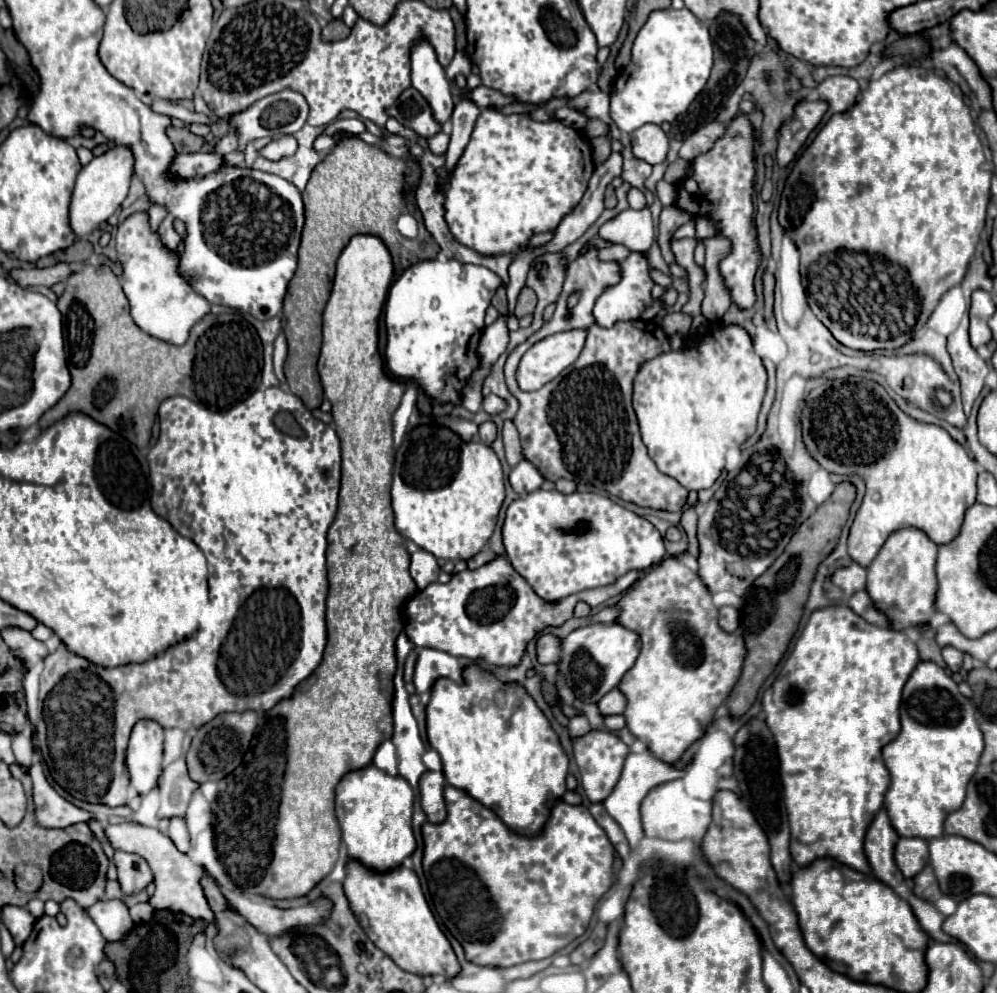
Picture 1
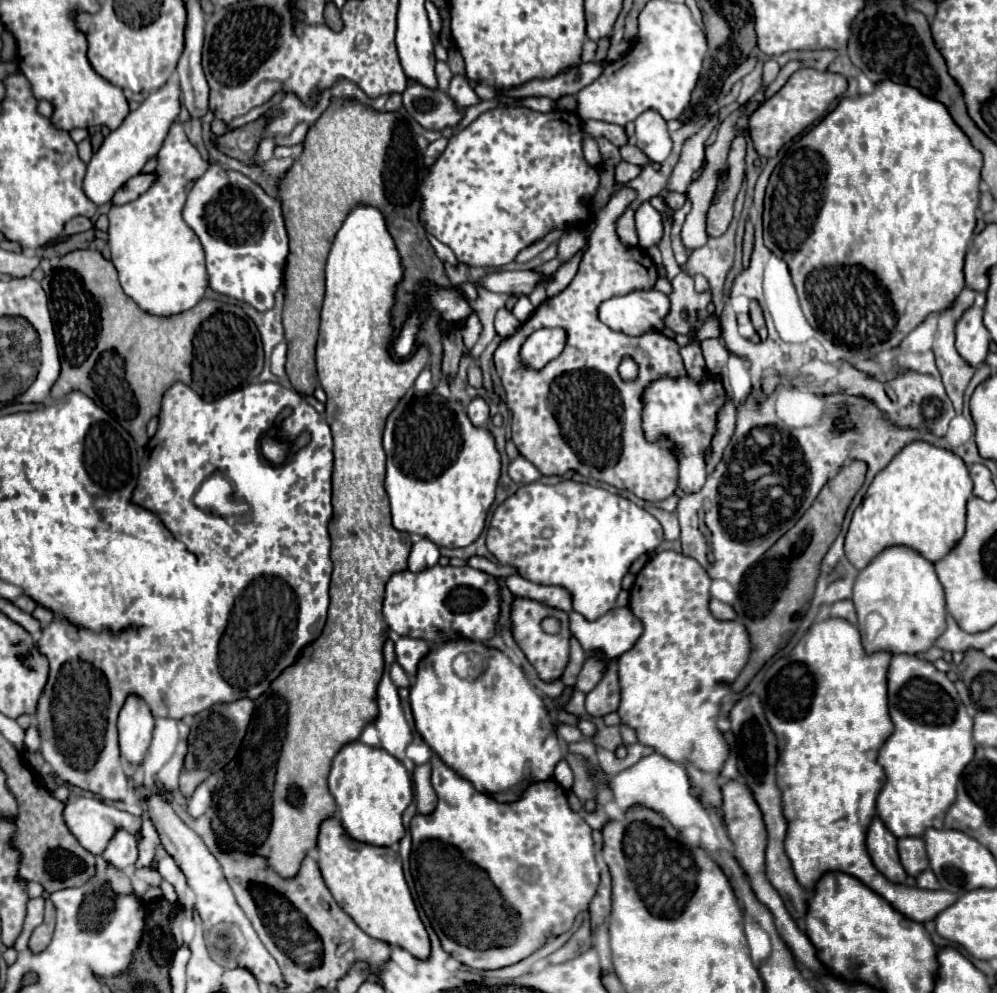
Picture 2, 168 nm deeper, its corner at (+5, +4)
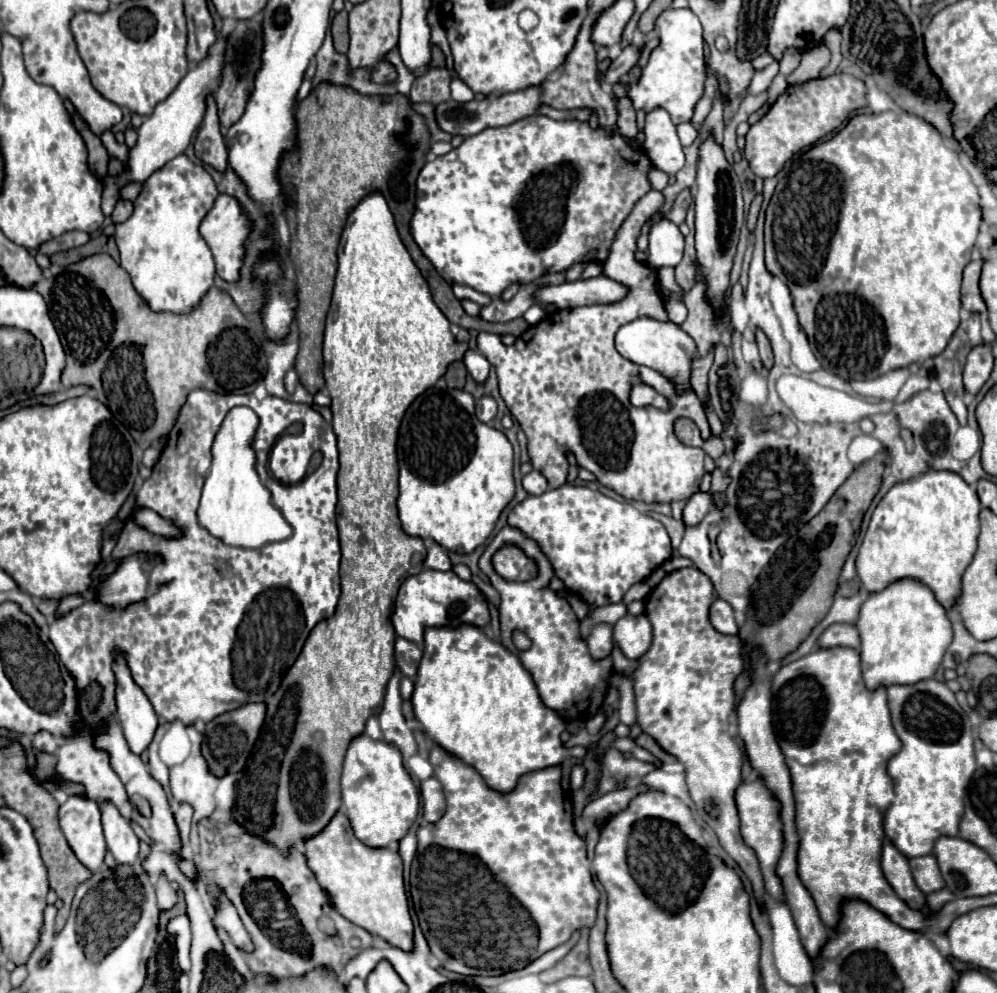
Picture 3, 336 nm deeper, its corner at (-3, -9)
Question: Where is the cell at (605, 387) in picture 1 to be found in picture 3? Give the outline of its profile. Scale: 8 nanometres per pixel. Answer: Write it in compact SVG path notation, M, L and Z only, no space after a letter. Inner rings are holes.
M650 190L646 196L642 196L632 214L626 218L626 222L620 226L612 248L610 256L602 262L602 272L628 286L628 296L626 300L608 304L608 306L580 306L572 310L556 310L552 314L546 314L544 320L536 326L530 326L512 346L504 346L500 336L490 332L480 332L476 338L478 350L486 356L490 364L494 364L496 374L498 374L498 384L500 384L500 396L518 420L520 428L528 436L528 454L532 460L534 470L542 472L550 488L558 488L566 482L568 474L568 462L566 462L566 452L574 452L576 462L580 468L590 470L600 484L616 490L628 500L642 500L642 502L674 502L674 500L688 500L692 494L698 492L700 488L700 478L704 476L704 456L706 452L702 448L688 448L684 446L676 436L674 436L674 420L680 416L686 416L696 422L696 426L702 432L702 440L710 438L710 428L706 420L706 412L696 398L694 392L688 392L686 396L676 396L672 384L658 374L652 368L632 364L630 360L622 358L616 348L614 348L614 334L624 322L632 322L634 318L647 316L661 322L668 321L668 314L665 310L660 296L654 290L656 284L656 272L634 260L636 252L636 240L640 236L640 228L662 208L664 196L658 190ZM634 384L648 384L660 394L668 396L672 402L672 410L662 412L654 406L642 406L636 408L630 402L630 390Z

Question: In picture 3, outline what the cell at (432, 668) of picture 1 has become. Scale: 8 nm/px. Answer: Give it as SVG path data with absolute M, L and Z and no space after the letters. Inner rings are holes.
M396 638L394 650L396 650L396 664L402 670L402 674L408 676L410 680L414 680L416 678L416 668L420 664L422 650L416 644L412 644L404 638Z

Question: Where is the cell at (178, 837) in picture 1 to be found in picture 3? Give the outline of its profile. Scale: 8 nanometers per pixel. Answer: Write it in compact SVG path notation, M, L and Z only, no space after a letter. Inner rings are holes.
M178 916L168 922L168 932L176 942L176 957L182 972L190 970L190 920L188 916Z

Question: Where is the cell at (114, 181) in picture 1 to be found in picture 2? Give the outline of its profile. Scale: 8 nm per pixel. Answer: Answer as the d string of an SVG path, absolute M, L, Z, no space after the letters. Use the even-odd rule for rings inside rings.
M166 83L162 89L150 93L136 111L130 111L130 115L124 119L124 123L104 139L102 147L92 155L92 159L88 163L86 177L82 183L86 197L94 205L100 207L100 205L110 203L112 195L130 177L138 175L142 171L142 167L146 165L146 161L158 153L164 137L168 135L170 125L176 121L176 117L180 113L180 95L182 93L176 83Z

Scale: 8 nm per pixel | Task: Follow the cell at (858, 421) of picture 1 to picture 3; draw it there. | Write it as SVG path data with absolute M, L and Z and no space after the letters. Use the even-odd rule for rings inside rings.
M930 470L916 480L896 484L876 506L864 542L858 550L856 570L864 588L868 592L880 592L888 584L900 578L914 578L926 584L936 596L936 600L946 608L948 616L952 616L950 608L954 606L954 602L960 598L962 592L962 584L960 584L962 574L966 566L972 562L972 556L976 552L978 512L980 512L978 494L954 472Z

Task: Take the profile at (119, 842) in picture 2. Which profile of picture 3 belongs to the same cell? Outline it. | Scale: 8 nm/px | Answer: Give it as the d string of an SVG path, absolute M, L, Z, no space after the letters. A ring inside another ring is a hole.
M102 802L104 838L120 864L134 864L138 858L138 836L130 828L130 820L122 818L112 802Z

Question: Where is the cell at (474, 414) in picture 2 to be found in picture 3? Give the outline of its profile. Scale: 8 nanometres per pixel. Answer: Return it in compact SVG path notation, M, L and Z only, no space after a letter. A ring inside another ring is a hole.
M482 396L476 400L476 416L480 422L490 422L496 416L496 400L492 396Z

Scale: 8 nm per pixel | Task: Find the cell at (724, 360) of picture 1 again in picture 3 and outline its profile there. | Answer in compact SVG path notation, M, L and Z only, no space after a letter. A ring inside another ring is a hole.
M696 492L696 494L688 500L688 504L686 504L684 512L682 512L682 522L684 522L686 526L696 526L696 524L700 524L700 520L708 514L708 510L710 510L710 494Z

